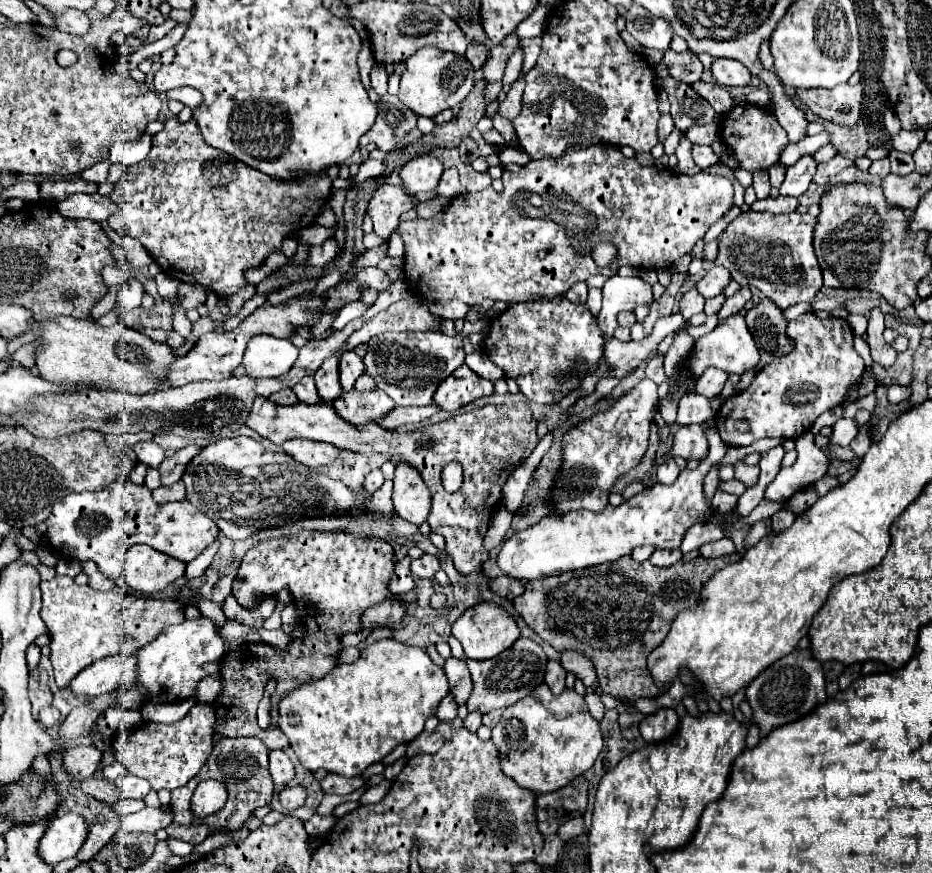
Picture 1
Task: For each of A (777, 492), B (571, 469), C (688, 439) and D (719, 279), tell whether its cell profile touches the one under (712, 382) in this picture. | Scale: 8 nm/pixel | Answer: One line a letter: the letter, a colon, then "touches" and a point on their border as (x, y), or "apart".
A: apart
B: apart
C: apart
D: apart

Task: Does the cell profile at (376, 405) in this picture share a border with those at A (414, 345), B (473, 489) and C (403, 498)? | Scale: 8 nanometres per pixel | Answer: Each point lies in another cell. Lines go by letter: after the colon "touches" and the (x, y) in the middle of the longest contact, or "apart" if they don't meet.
A: touches (387, 395)
B: touches (348, 420)
C: apart

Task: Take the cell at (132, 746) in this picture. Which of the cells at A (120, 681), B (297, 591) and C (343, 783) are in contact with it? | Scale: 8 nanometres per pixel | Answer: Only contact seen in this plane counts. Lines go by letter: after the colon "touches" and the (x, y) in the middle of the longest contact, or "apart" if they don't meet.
A: apart
B: touches (215, 716)
C: apart

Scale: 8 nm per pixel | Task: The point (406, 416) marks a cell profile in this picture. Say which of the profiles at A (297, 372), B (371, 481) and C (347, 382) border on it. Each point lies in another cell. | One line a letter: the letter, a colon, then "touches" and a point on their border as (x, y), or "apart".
A: apart
B: apart
C: apart

